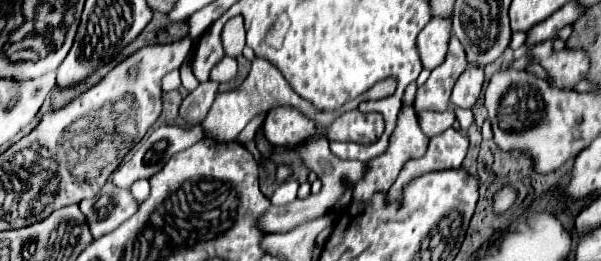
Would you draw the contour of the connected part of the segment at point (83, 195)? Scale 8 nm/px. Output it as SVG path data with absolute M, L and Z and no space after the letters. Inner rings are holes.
M183 37L181 41L169 45L145 47L115 67L91 91L83 93L63 109L47 111L43 115L39 127L35 127L33 133L29 133L17 145L17 149L32 146L33 143L47 145L51 159L57 163L59 191L51 205L53 209L44 209L38 221L65 205L81 203L83 199L95 197L99 193L129 149L141 141L149 127L157 121L163 107L161 79L169 71L181 67L191 51L191 45L193 41Z

